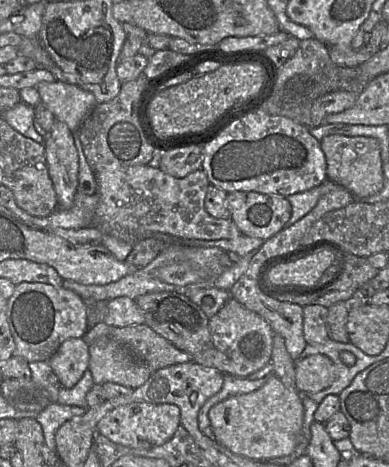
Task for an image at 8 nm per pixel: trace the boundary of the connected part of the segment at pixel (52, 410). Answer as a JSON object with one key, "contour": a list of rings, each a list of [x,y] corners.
{"contour":[[[58,402],[50,403],[43,411],[36,415],[36,420],[42,426],[42,431],[47,446],[55,451],[55,433],[58,428],[73,417],[81,416],[88,407],[62,405]]]}

